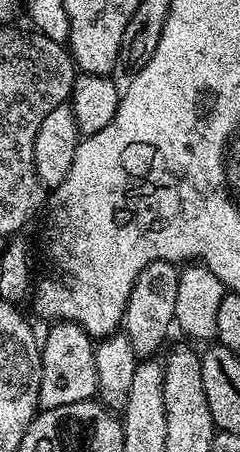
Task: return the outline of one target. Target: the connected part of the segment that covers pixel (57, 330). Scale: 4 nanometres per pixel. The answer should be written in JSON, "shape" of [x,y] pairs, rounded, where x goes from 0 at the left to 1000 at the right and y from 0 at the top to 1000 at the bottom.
{"shape":[[[233,712],[171,750],[171,843],[163,845],[163,896],[175,907],[238,905],[254,896],[304,896],[379,883],[408,867],[404,808],[396,805],[396,759],[375,741],[317,715]]]}

